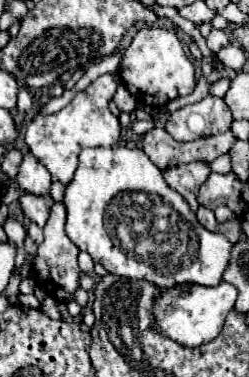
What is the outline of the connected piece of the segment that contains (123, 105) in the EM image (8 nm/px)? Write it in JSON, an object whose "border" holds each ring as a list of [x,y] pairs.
{"border":[[[125,86],[117,88],[113,102],[119,106],[119,110],[125,110],[125,112],[133,112],[137,108],[137,100],[133,100],[133,96],[129,94],[129,90]]]}

